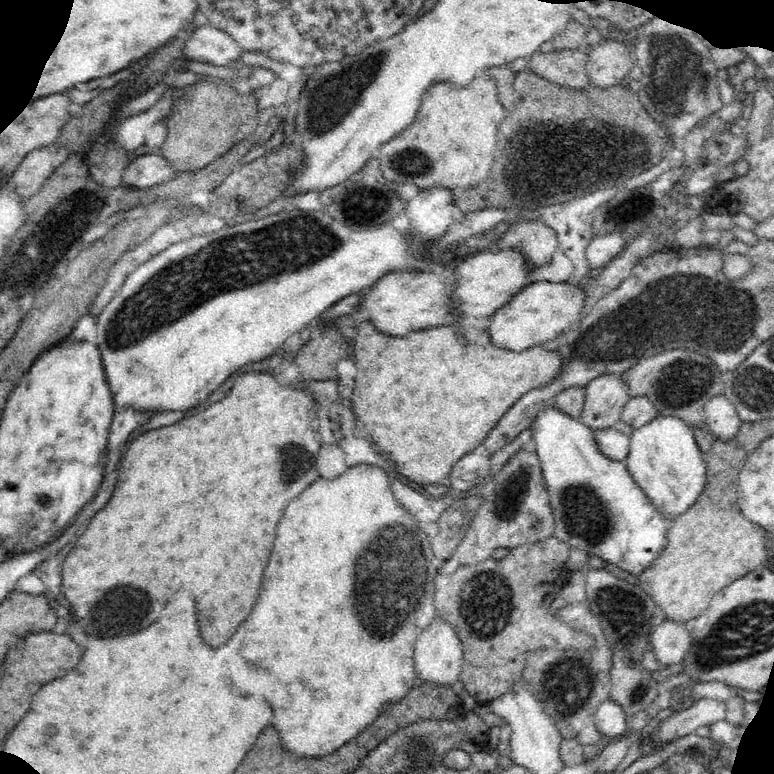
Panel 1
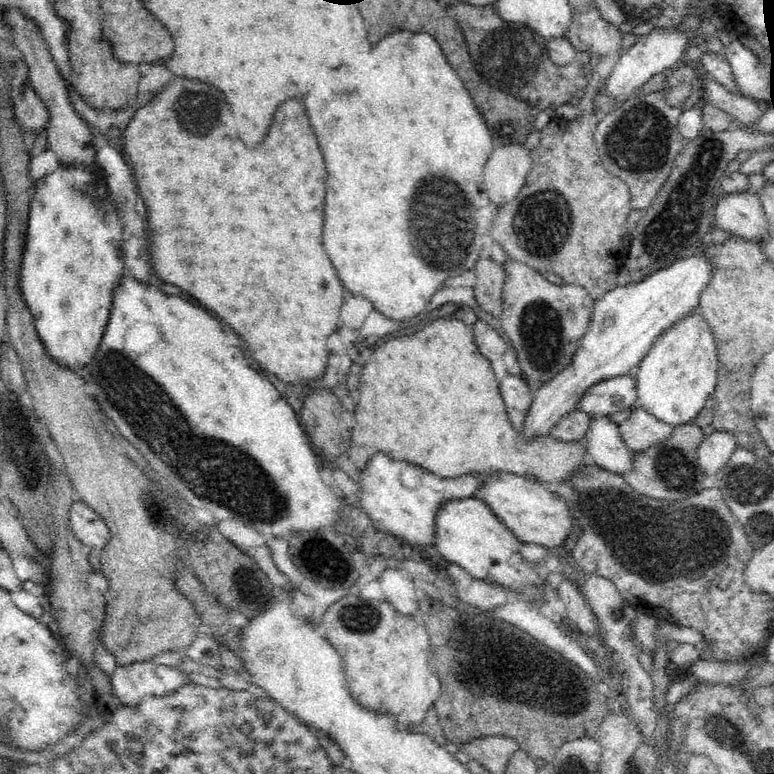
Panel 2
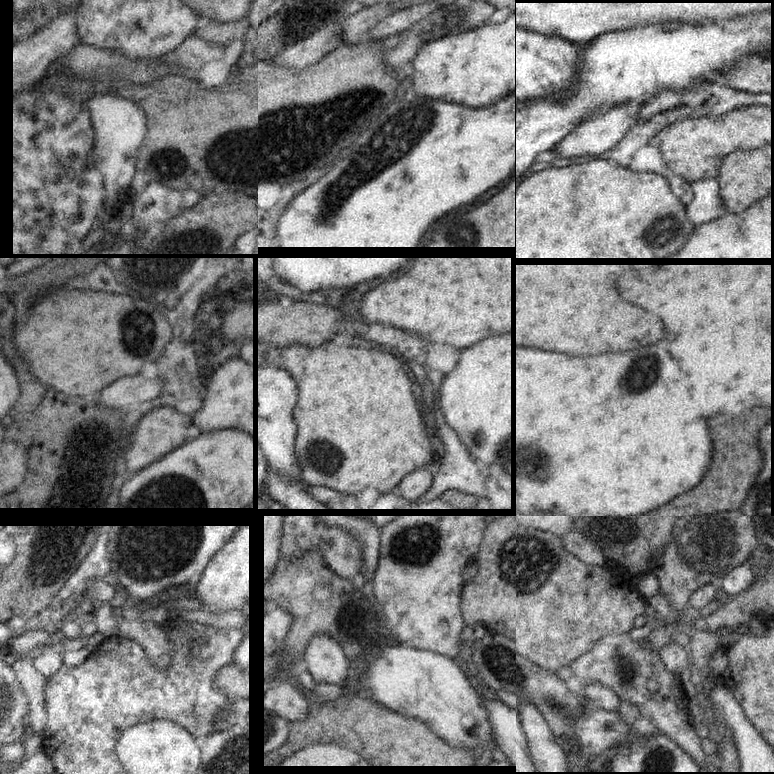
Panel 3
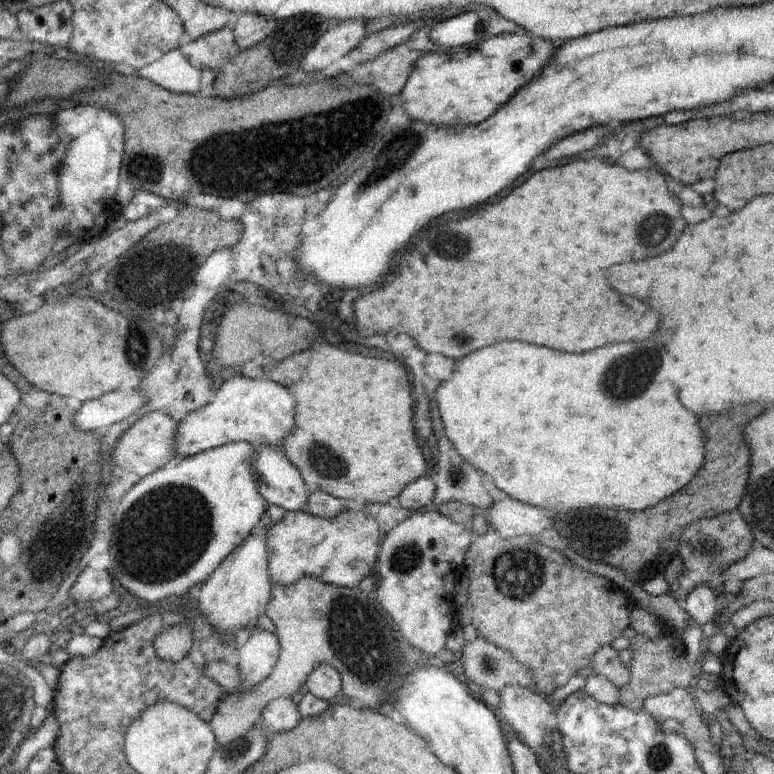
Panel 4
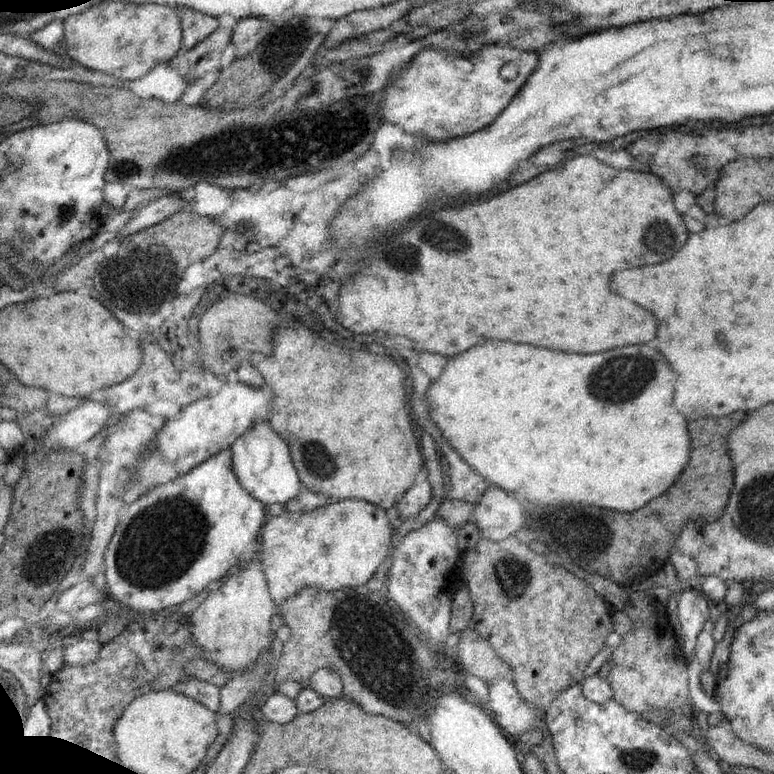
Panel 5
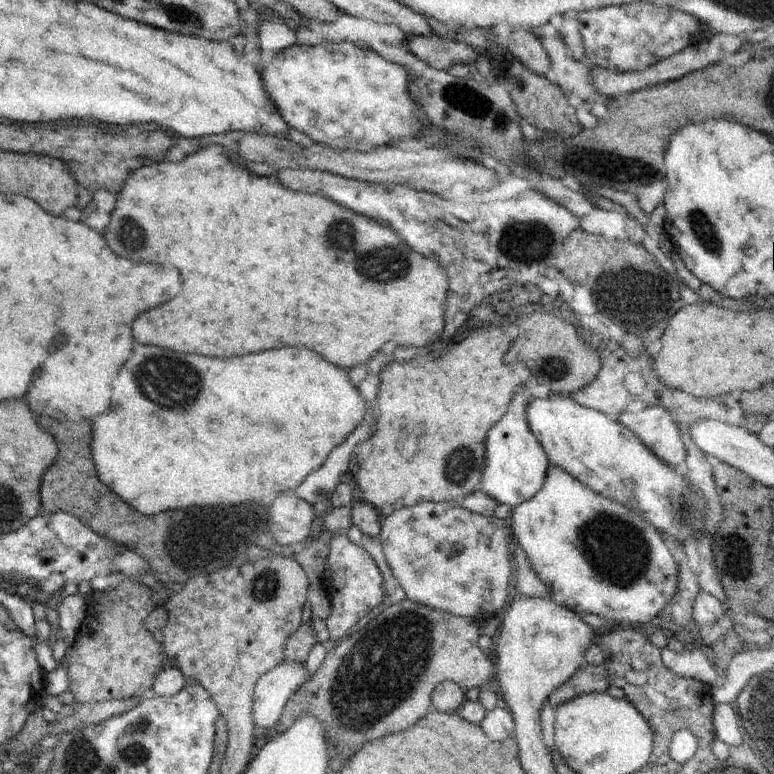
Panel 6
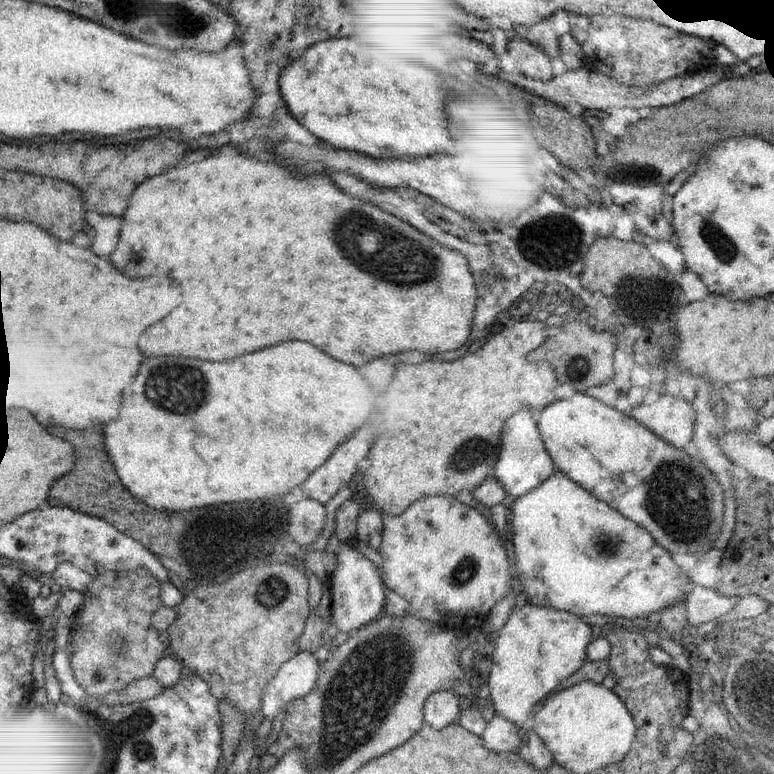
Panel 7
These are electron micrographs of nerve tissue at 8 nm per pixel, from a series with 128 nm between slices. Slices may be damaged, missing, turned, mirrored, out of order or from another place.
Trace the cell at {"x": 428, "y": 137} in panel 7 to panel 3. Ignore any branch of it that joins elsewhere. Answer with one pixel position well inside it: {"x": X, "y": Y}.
{"x": 479, "y": 68}

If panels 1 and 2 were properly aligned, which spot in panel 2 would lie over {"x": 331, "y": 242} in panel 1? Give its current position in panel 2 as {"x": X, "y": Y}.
{"x": 299, "y": 517}

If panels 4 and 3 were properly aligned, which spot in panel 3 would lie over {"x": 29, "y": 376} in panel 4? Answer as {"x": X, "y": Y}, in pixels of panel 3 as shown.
{"x": 24, "y": 368}

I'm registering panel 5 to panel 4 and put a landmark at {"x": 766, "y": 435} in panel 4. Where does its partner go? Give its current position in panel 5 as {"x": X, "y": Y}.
{"x": 764, "y": 436}

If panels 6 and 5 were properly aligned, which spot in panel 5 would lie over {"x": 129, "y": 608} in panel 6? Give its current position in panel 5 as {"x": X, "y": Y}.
{"x": 636, "y": 610}

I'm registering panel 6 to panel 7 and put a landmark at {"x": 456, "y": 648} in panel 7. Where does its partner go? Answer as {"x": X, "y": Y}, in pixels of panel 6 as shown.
{"x": 462, "y": 641}

